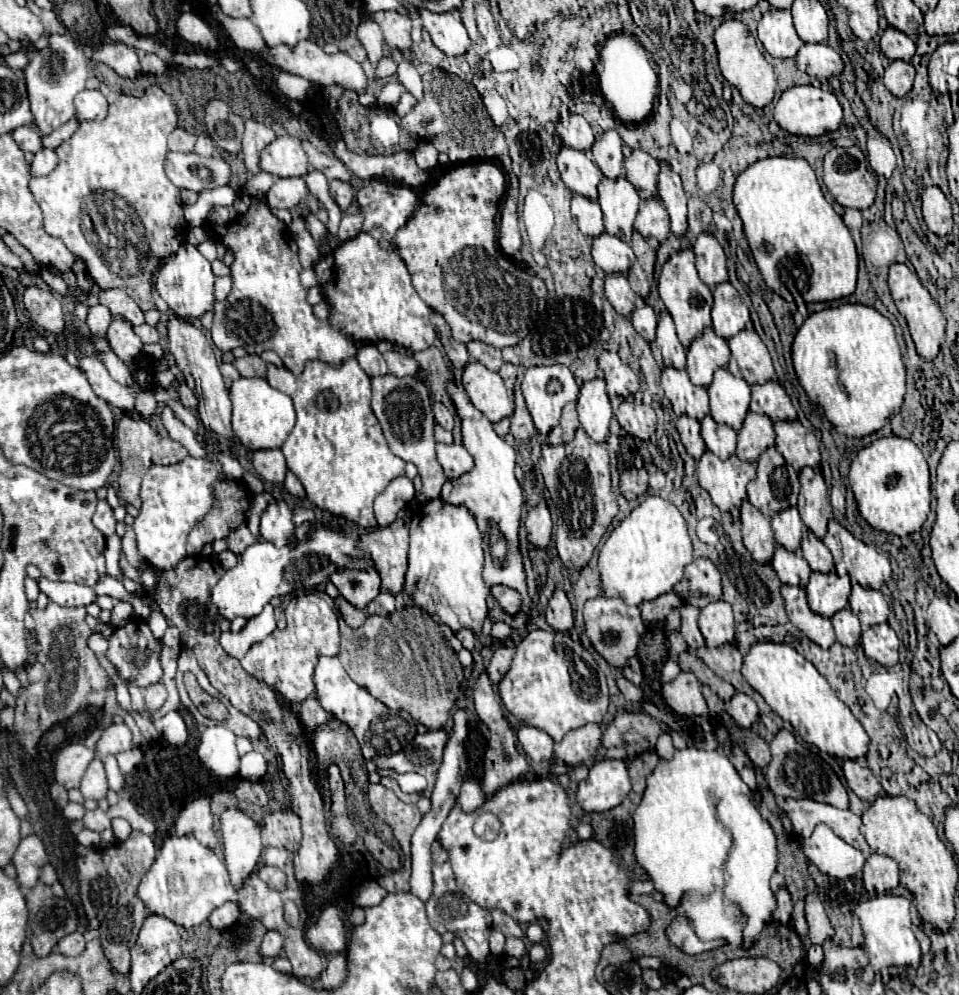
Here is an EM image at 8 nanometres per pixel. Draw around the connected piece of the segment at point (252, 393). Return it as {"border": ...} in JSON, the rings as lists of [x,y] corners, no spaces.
{"border":[[[239,378],[231,390],[233,402],[233,430],[245,450],[267,450],[281,448],[285,438],[295,426],[295,408],[287,394],[271,388],[265,378]]]}

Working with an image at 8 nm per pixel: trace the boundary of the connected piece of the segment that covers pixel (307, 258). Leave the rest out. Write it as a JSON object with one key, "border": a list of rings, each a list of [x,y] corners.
{"border":[[[293,218],[289,228],[291,228],[291,232],[295,236],[295,242],[299,246],[299,260],[303,264],[303,268],[311,268],[319,258],[319,250],[317,250],[315,240],[311,238],[309,230],[305,228],[305,220],[303,218]]]}

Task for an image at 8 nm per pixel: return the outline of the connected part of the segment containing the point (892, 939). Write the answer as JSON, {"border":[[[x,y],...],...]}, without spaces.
{"border":[[[882,894],[879,898],[868,899],[855,906],[855,914],[859,916],[865,934],[863,948],[869,954],[869,968],[873,972],[879,972],[885,966],[911,966],[911,968],[919,966],[921,948],[911,930],[909,906],[911,902],[907,898],[893,894]]]}

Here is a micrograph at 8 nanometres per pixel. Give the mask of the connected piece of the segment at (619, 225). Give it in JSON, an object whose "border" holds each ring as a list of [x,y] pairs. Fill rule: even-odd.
{"border":[[[605,178],[599,186],[599,206],[605,216],[605,230],[607,234],[615,234],[617,238],[623,238],[623,242],[631,242],[633,236],[633,222],[639,210],[639,194],[627,182],[621,180],[609,180]]]}

